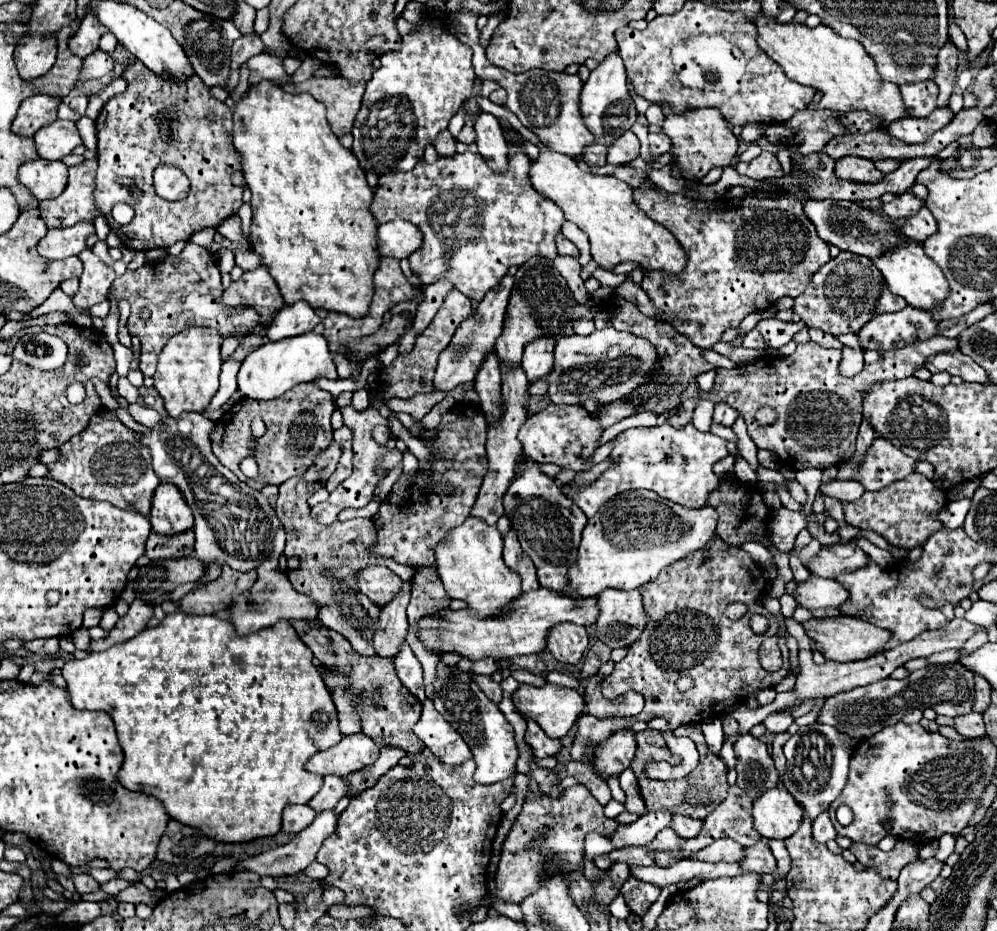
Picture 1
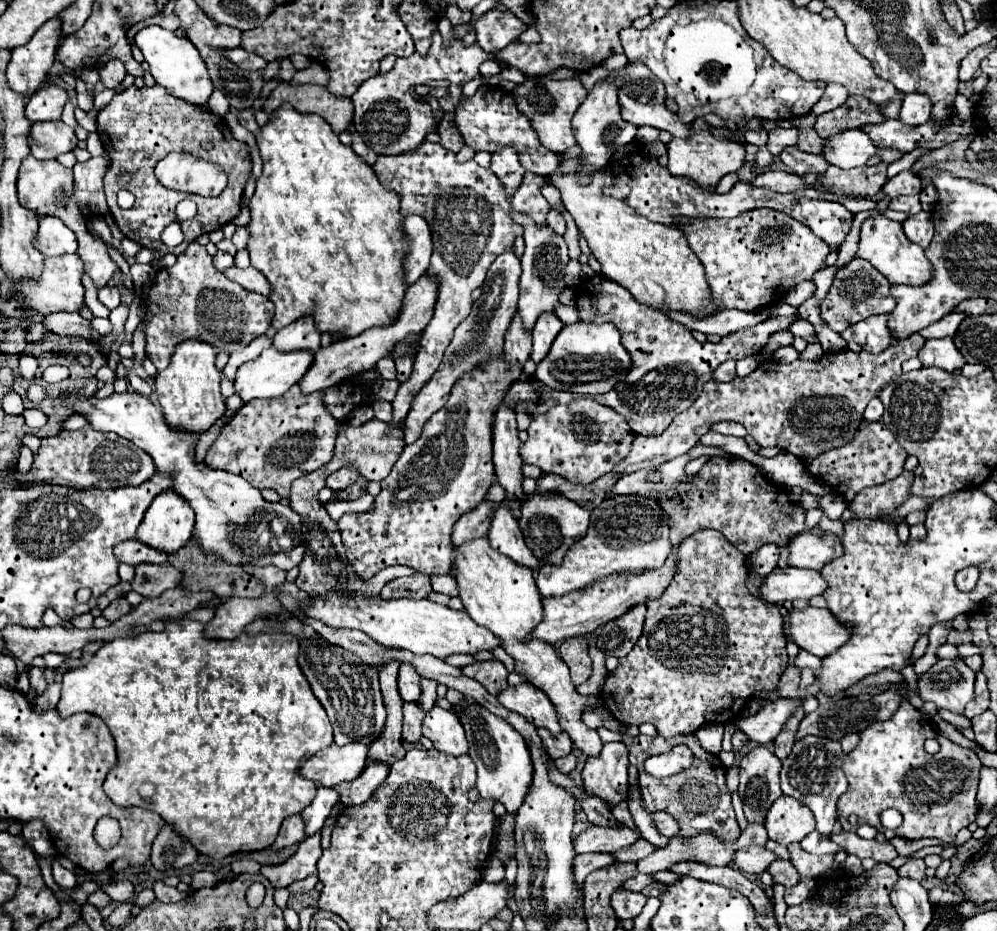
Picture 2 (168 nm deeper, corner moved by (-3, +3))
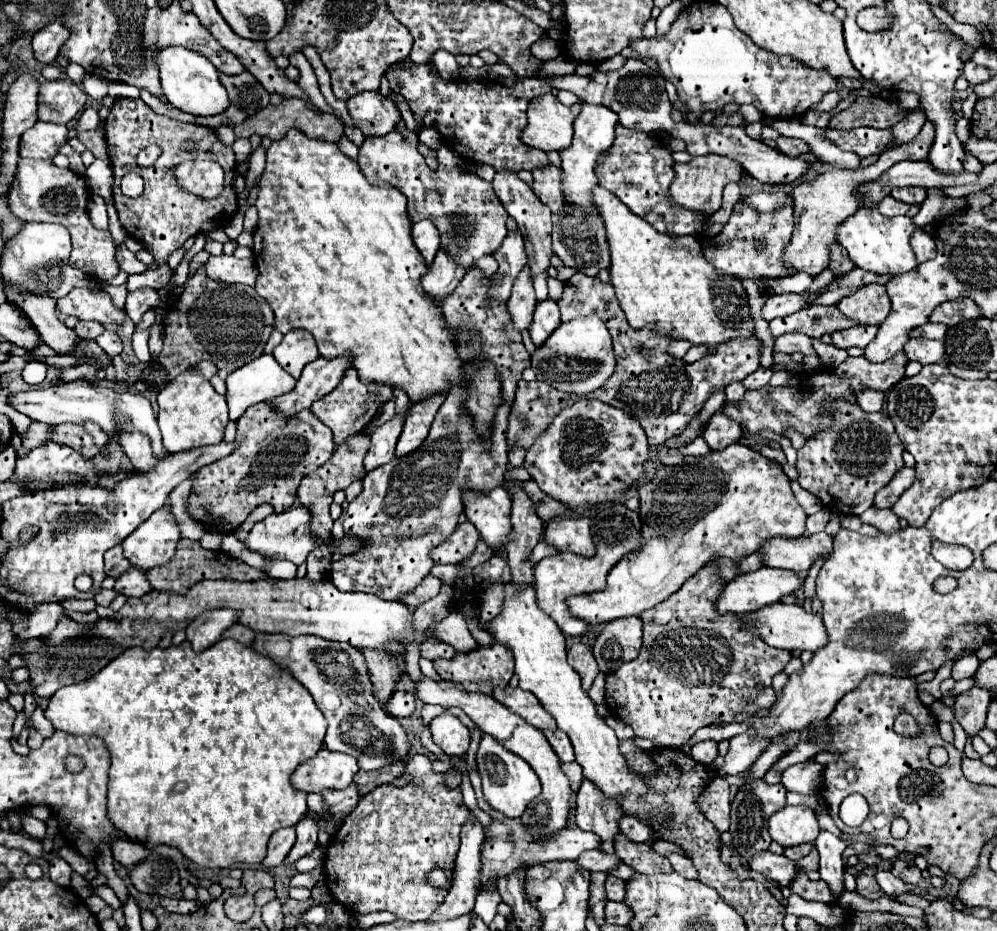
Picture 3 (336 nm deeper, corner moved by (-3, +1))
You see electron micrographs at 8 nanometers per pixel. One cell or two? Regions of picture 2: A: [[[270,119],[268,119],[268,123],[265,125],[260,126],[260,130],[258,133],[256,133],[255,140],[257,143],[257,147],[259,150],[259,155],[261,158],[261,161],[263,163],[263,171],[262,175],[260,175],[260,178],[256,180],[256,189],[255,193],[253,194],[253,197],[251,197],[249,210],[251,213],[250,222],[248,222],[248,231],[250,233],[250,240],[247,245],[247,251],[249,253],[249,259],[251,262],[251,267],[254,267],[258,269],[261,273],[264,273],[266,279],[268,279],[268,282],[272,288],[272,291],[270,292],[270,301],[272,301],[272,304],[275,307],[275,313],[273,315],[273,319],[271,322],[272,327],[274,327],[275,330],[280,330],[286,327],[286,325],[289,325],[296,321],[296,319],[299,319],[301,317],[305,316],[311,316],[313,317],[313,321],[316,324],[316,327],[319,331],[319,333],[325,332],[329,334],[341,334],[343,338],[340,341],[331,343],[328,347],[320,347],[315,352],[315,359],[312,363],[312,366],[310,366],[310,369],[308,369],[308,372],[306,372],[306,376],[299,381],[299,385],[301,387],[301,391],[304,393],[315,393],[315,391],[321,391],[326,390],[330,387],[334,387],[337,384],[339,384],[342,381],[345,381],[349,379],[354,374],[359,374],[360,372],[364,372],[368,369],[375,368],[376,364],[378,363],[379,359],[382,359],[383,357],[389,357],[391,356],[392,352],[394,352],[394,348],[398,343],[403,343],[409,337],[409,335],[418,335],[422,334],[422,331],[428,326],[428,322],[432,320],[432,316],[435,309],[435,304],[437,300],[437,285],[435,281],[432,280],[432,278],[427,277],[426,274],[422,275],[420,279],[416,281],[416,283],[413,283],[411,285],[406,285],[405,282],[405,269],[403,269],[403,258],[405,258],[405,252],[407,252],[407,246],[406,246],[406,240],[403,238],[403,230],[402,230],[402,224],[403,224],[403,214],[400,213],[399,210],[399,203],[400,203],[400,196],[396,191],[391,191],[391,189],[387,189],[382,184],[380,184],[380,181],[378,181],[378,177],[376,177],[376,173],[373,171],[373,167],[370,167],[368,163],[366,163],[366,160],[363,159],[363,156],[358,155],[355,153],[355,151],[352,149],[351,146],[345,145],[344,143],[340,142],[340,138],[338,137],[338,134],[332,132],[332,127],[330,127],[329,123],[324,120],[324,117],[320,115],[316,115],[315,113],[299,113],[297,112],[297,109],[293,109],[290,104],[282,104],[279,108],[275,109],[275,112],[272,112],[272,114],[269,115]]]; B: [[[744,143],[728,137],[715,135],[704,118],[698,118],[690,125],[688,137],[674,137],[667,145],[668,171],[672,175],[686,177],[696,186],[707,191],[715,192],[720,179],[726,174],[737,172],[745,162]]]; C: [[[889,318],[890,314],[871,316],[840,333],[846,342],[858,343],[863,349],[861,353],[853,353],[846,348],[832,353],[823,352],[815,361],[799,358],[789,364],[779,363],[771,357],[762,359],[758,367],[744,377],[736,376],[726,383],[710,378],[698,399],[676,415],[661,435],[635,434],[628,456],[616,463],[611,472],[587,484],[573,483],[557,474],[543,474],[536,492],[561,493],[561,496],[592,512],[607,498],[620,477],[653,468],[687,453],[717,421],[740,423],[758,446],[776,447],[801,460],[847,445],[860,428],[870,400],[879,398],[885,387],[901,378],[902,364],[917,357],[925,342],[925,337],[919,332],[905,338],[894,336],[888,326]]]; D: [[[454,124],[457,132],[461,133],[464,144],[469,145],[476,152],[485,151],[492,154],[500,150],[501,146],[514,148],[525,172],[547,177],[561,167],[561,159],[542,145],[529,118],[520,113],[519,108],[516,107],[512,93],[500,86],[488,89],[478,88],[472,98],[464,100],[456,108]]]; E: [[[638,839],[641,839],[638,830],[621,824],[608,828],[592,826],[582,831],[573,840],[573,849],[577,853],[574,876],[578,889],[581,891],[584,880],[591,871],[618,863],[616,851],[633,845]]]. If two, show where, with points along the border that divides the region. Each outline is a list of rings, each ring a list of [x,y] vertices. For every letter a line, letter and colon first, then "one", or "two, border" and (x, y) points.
A: two, border (407, 285), (397, 315), (391, 321), (383, 325), (372, 325), (358, 334), (343, 338)
B: one
C: two, border (901, 339), (890, 344), (880, 352), (875, 353), (863, 350)
D: one
E: two, border (577, 854), (592, 851), (614, 854)

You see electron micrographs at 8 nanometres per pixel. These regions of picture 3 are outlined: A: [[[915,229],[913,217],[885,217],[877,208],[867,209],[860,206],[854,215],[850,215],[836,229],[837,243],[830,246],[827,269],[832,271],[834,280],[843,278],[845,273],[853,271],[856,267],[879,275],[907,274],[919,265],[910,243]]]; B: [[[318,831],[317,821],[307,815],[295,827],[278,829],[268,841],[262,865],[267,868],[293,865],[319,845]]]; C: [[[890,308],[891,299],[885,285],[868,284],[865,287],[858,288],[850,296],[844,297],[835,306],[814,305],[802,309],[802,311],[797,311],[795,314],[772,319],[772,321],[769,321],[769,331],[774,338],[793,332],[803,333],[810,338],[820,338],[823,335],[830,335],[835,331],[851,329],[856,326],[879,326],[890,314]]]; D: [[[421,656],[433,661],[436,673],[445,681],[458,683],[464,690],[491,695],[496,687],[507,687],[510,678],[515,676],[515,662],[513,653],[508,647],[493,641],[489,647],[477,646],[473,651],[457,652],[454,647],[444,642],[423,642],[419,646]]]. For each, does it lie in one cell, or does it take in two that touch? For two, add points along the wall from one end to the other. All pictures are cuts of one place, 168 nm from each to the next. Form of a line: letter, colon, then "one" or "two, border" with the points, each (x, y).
A: two, border (837, 243), (843, 247), (856, 266)
B: two, border (295, 827), (294, 833), (296, 838), (285, 855), (283, 863)
C: two, border (835, 305), (845, 316), (859, 325)
D: two, border (457, 652), (451, 658), (437, 657), (433, 662)

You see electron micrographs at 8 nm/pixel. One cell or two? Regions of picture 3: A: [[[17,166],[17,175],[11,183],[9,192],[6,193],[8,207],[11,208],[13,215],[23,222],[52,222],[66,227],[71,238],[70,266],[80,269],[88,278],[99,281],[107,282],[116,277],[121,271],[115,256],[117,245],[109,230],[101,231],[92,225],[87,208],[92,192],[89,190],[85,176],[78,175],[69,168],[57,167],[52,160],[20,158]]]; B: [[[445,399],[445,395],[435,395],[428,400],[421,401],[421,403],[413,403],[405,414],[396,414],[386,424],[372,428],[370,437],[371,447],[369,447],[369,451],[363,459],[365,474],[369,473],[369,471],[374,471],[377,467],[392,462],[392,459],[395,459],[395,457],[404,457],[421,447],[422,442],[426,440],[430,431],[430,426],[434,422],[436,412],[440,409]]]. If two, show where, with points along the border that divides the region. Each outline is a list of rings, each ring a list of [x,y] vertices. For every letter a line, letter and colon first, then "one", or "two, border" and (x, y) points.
A: one
B: two, border (406, 413), (395, 444), (395, 456)

